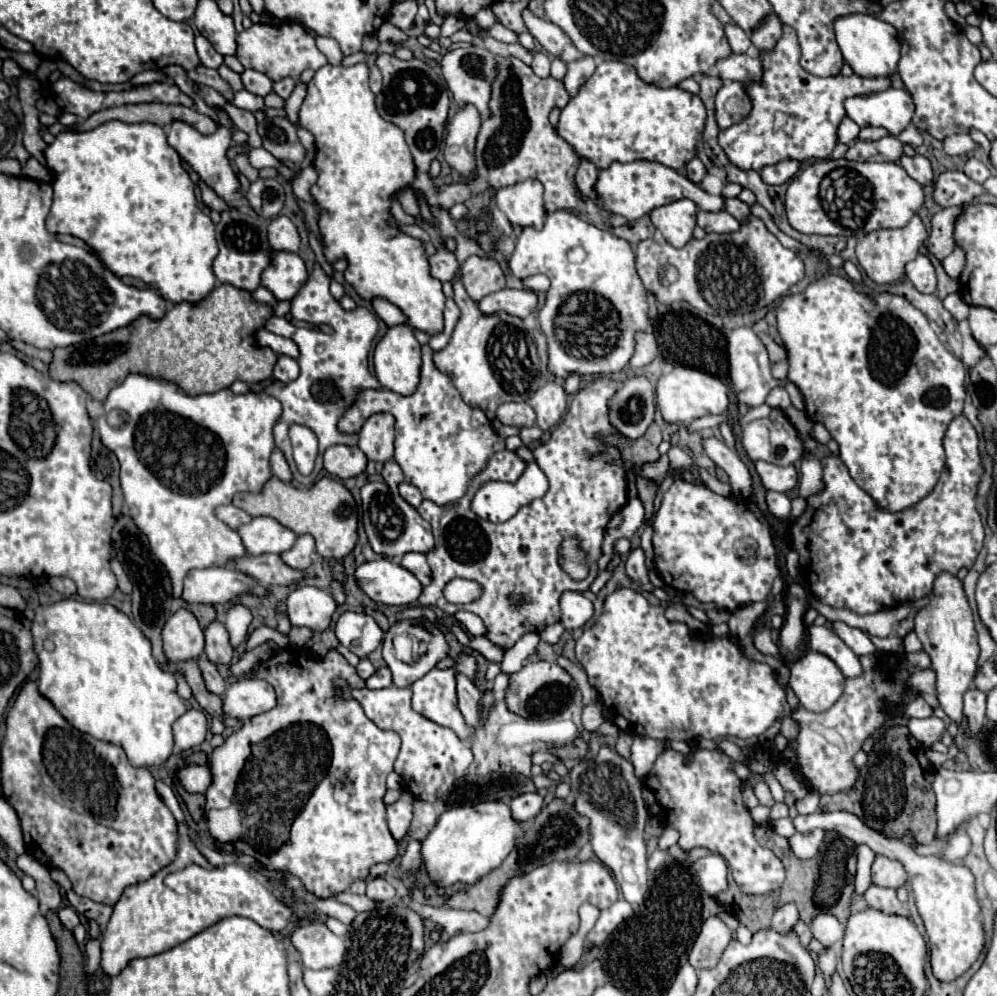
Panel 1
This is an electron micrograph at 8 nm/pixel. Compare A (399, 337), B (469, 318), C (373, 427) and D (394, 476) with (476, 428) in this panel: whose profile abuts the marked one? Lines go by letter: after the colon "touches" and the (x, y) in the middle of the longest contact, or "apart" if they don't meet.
A: touches (418, 379)
B: touches (458, 390)
C: touches (393, 427)
D: touches (400, 468)

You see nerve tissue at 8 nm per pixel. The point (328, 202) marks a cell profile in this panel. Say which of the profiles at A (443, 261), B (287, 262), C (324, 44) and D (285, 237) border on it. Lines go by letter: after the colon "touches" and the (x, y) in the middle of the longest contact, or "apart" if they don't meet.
A: touches (429, 271)
B: apart
C: touches (335, 64)
D: apart

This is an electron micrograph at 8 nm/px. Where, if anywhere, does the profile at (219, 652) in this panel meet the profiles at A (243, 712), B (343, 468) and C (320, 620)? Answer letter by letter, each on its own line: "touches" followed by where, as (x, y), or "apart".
A: apart
B: apart
C: apart

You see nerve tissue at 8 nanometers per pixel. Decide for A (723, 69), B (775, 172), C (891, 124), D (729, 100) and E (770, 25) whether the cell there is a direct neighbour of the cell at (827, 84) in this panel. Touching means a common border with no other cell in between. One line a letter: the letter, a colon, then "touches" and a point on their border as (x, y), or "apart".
A: touches (760, 75)
B: touches (781, 160)
C: touches (862, 94)
D: touches (748, 113)
E: touches (776, 41)

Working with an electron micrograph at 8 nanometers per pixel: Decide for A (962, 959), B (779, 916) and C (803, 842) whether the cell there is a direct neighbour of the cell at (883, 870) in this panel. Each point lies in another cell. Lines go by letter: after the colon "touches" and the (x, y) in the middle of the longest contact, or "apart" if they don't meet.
A: touches (897, 861)
B: apart
C: apart

